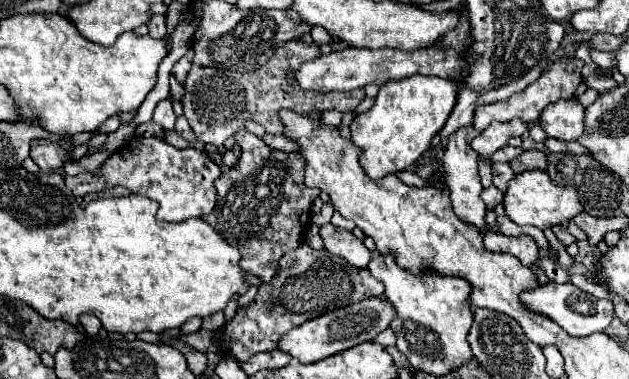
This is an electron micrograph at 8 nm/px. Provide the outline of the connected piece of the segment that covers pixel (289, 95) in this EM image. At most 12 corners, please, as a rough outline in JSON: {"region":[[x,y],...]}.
{"region":[[320,45],[276,47],[258,71],[192,67],[182,99],[196,139],[222,147],[280,109],[354,111],[364,89],[318,93],[288,83]]}

